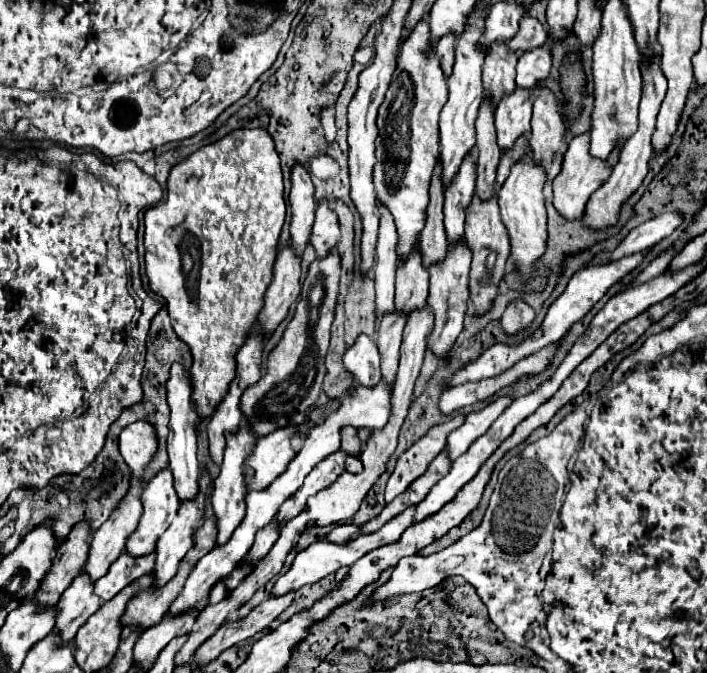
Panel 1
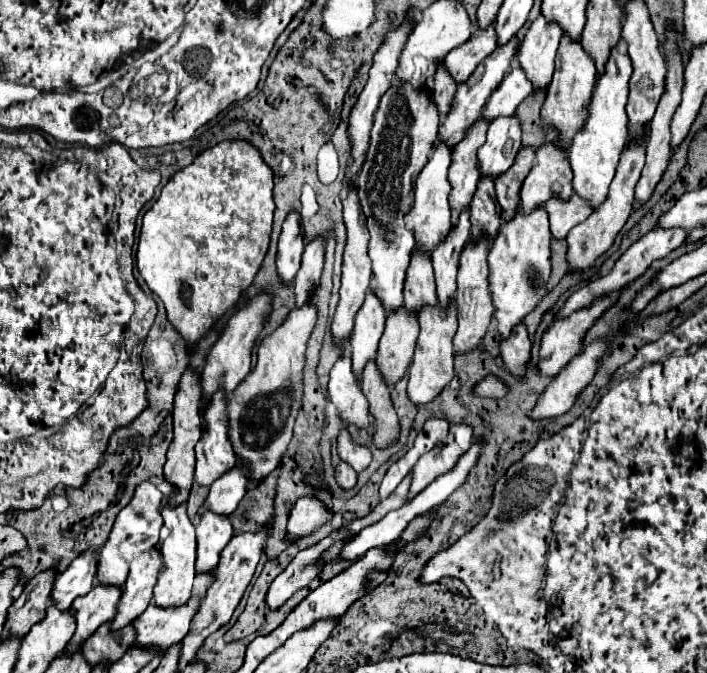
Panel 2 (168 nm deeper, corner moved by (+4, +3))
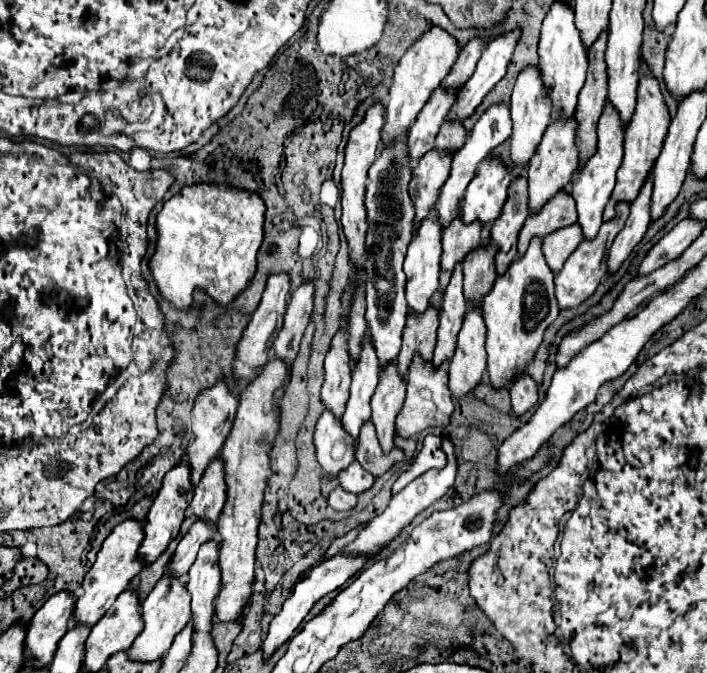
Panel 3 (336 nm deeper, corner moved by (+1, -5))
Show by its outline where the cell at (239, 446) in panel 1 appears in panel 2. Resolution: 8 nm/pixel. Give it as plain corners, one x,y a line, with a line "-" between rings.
204,510
196,524
198,538
198,568
196,572
208,572
218,566
218,556
222,548
234,536
234,528
228,516
214,514
212,510

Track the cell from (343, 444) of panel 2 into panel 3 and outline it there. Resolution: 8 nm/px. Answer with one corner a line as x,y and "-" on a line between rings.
353,460
353,464
349,464
349,468
345,472
341,472
339,476
339,486
351,494
361,494
365,490
369,490
373,486
375,478
369,476
369,472
365,472
361,468
361,464
357,464

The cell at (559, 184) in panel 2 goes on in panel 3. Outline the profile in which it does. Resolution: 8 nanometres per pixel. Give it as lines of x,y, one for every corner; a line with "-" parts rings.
559,192
551,204
547,204
537,216
529,216
521,234
519,234
519,244
517,244
517,256
523,256
531,238
545,238
547,234
571,226
577,222
577,210
575,210
575,200

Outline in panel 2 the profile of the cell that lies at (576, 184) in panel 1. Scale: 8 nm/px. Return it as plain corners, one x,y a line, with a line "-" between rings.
572,192
568,200
562,198
550,198
544,208
550,216
550,230
554,238
564,238
576,224
584,222
592,214
590,202
586,198

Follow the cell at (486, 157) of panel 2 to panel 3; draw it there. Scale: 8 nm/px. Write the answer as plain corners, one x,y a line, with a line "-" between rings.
485,160
485,164
481,164
477,176
467,188
465,202
461,206
463,224
493,224
497,216
501,216
501,208
507,200
507,188
511,180
513,176
509,176
509,170
501,160

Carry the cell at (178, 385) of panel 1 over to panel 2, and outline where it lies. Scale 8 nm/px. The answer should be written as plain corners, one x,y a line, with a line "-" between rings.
172,486
170,502
162,508
162,516
164,516
164,526
170,530
170,536
164,540
162,544
162,556
166,556
166,570
162,572
162,576
158,576
158,584
154,588
154,604
158,606
178,606
178,604
186,604
186,600
190,598
190,590
192,590
192,580
194,580
194,564
196,564
196,534
194,534
194,524
188,518
188,502
182,504
174,504
174,498
178,494
178,488

